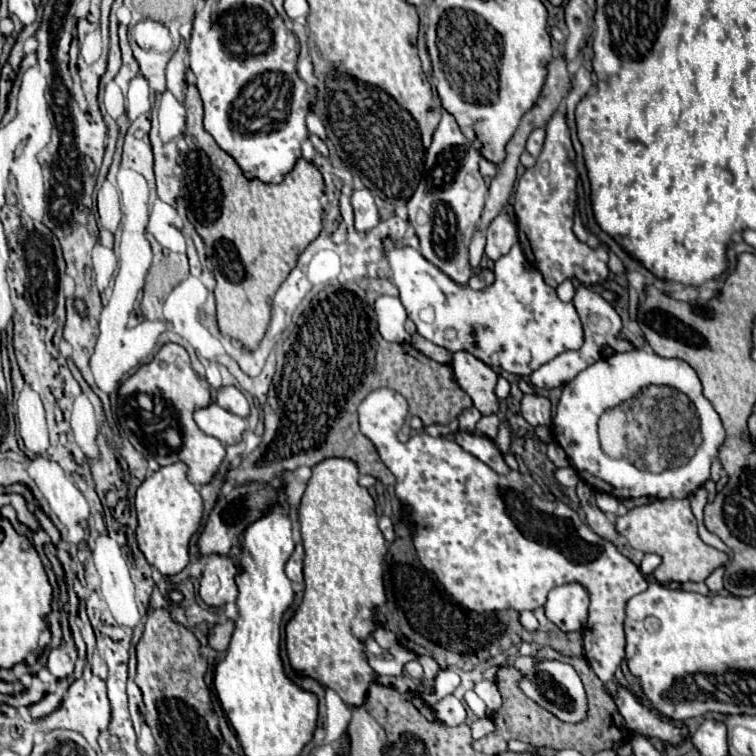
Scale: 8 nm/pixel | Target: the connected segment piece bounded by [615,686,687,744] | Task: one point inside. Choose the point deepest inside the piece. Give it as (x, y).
(638, 715)

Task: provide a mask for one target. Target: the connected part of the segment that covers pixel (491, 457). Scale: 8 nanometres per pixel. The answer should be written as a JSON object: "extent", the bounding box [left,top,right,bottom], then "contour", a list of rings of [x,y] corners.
{"extent":[455,432,509,474],"contour":[[[457,432],[455,440],[463,450],[467,450],[469,454],[473,454],[481,462],[485,462],[497,474],[507,474],[509,472],[501,452],[497,450],[497,446],[489,438],[483,438],[483,436],[477,436],[477,434],[467,434],[467,432]]]}

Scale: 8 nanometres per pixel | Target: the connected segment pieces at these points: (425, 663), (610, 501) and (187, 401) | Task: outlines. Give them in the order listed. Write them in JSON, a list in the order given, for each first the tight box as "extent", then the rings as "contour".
[{"extent":[418,656,439,680],"contour":[[[418,656],[419,663],[422,665],[424,674],[428,680],[434,680],[439,672],[439,665],[429,656]]]},{"extent":[595,492,619,514],"contour":[[[597,492],[595,498],[597,498],[597,506],[599,506],[603,512],[607,512],[607,514],[617,514],[617,512],[619,512],[619,502],[617,502],[615,496],[609,496],[609,494],[605,494],[605,492]]]},{"extent":[117,342,225,486],"contour":[[[173,342],[163,344],[151,362],[143,364],[121,384],[117,400],[119,426],[145,458],[155,458],[161,466],[177,460],[185,462],[189,468],[189,482],[195,486],[207,484],[215,476],[221,460],[225,458],[225,446],[217,438],[201,432],[193,420],[193,410],[207,406],[211,402],[211,394],[207,384],[191,368],[183,346]]]}]

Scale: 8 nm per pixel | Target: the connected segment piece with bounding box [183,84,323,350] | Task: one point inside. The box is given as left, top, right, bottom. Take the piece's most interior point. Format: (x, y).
(253, 232)

